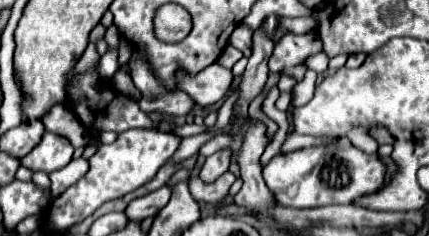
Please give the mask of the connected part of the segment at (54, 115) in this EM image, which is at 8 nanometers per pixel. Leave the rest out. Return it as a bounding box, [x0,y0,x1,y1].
[44,103,88,149]

